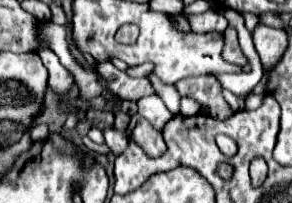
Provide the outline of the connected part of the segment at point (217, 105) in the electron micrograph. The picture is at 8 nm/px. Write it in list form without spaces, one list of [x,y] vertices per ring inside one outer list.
[[[210,74],[208,76],[186,78],[186,80],[178,82],[176,88],[180,90],[182,96],[192,96],[204,108],[208,108],[212,118],[226,120],[226,118],[230,118],[234,114],[232,108],[222,98],[222,86],[220,86],[220,82],[214,76],[210,76]]]

